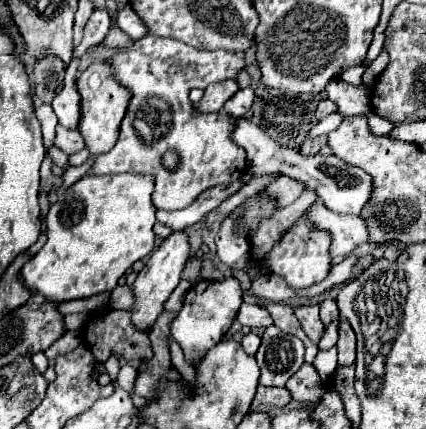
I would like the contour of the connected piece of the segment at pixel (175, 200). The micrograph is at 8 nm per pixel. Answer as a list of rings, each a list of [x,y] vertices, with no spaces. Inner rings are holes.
[[[144,36],[142,40],[136,40],[134,46],[130,46],[126,52],[114,52],[110,58],[110,68],[112,68],[112,78],[130,90],[132,98],[126,108],[126,116],[120,124],[120,136],[116,146],[106,152],[98,154],[96,164],[92,166],[90,174],[120,174],[120,172],[138,172],[138,174],[152,174],[156,176],[156,188],[152,194],[154,206],[162,210],[180,210],[192,204],[196,196],[210,186],[216,184],[230,184],[240,178],[240,174],[246,172],[246,152],[232,140],[232,130],[234,130],[234,118],[224,112],[210,113],[208,116],[194,116],[192,112],[192,102],[188,98],[192,88],[206,88],[208,84],[214,82],[224,82],[224,80],[234,80],[238,72],[244,68],[244,54],[242,52],[230,52],[230,50],[198,50],[188,44],[182,44],[172,38],[160,38],[160,36]],[[138,120],[138,132],[134,128],[134,122]],[[174,148],[180,156],[180,166],[178,170],[170,172],[162,166],[162,154],[166,150]]]

